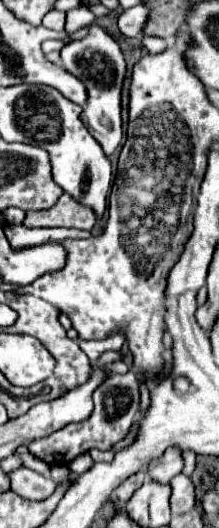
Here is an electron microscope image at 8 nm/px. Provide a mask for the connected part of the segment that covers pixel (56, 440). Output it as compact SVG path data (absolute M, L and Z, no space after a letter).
M127 371L125 375L107 377L107 381L103 381L103 385L99 385L99 389L95 389L93 403L95 403L95 407L93 407L91 417L87 417L87 421L67 425L67 427L51 433L51 437L33 441L29 445L29 451L33 455L37 455L39 459L43 459L47 465L67 465L77 455L87 453L91 447L109 451L113 445L117 445L119 441L123 441L129 435L133 419L139 413L141 401L139 401L137 375L133 371Z

